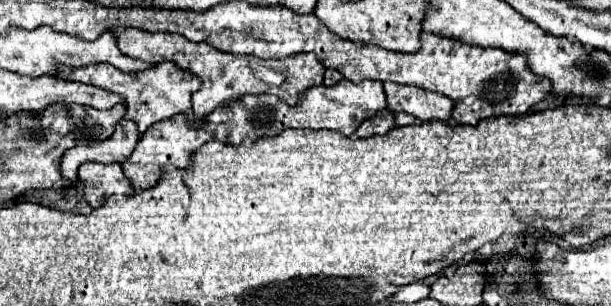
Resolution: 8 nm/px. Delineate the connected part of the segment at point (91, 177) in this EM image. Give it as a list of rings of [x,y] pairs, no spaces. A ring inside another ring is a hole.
[[[83,163],[79,167],[79,181],[83,183],[83,197],[91,207],[101,207],[109,195],[133,193],[119,163]]]

